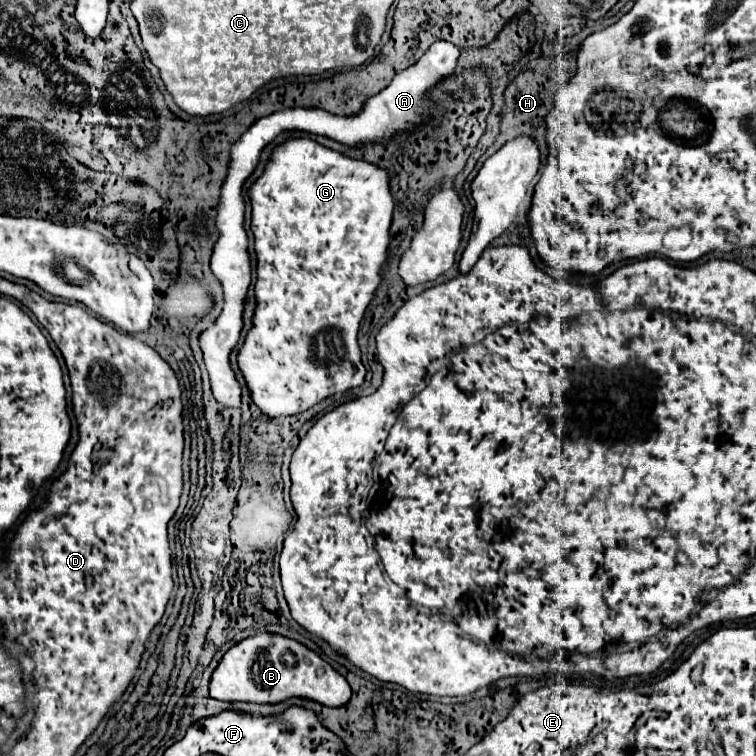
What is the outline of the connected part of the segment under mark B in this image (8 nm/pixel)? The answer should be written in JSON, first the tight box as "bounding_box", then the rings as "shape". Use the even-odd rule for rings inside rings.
{"bounding_box":[210,635,352,707],"shape":[[[256,635],[234,645],[210,681],[210,697],[230,703],[282,703],[292,697],[310,699],[326,707],[342,707],[348,703],[352,691],[342,675],[338,675],[326,661],[306,649],[294,639],[282,635]]]}

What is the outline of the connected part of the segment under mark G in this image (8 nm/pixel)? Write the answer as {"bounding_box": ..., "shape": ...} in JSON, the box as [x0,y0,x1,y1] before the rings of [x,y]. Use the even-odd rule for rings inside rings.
{"bounding_box":[238,139,394,417],"shape":[[[288,139],[284,145],[276,147],[272,153],[270,163],[266,165],[262,177],[250,187],[250,201],[252,201],[252,233],[256,239],[256,253],[258,253],[258,269],[256,269],[256,315],[254,315],[254,327],[248,331],[246,341],[240,349],[238,355],[238,367],[244,373],[244,379],[252,391],[254,403],[260,407],[260,411],[268,417],[280,417],[280,415],[296,415],[312,405],[320,403],[322,399],[334,395],[334,393],[344,393],[352,387],[360,387],[364,383],[366,369],[362,365],[362,355],[358,347],[358,325],[364,317],[364,311],[368,303],[374,297],[374,291],[380,283],[380,269],[386,261],[386,249],[390,243],[390,225],[392,225],[392,211],[394,211],[394,201],[390,195],[388,187],[388,171],[386,169],[376,169],[370,163],[364,161],[354,161],[338,151],[326,149],[318,145],[312,139]]]}

